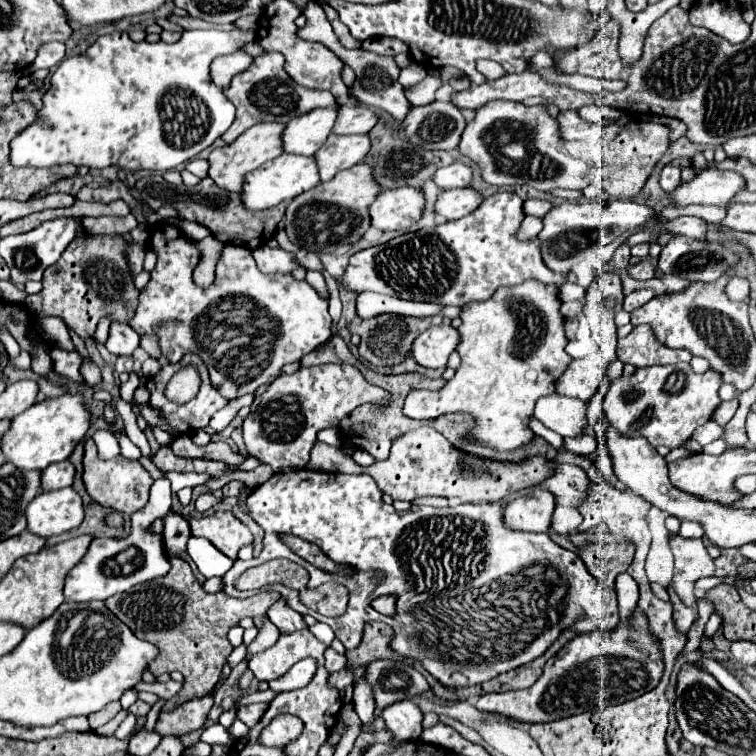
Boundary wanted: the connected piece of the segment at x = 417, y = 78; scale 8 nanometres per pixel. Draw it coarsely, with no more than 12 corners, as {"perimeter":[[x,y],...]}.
{"perimeter":[[413,62],[401,70],[399,84],[413,88],[427,76],[425,68]]}

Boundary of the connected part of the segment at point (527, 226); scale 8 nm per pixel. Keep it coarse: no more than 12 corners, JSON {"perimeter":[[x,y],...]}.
{"perimeter":[[525,216],[519,238],[533,238],[543,228],[541,218]]}

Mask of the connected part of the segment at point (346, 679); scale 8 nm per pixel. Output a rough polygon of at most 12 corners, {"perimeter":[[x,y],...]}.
{"perimeter":[[347,670],[331,672],[327,684],[343,690],[353,684],[353,674]]}

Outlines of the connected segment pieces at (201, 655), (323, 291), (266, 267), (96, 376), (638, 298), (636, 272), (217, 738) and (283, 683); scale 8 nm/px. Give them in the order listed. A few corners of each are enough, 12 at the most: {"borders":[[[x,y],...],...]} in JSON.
{"borders":[[[165,552],[169,574],[105,606],[159,646],[149,672],[179,670],[171,712],[207,696],[229,628],[265,618],[279,592],[209,594]],[[309,270],[307,282],[317,290],[321,298],[329,302],[327,290],[321,272]],[[261,246],[251,252],[265,274],[291,274],[293,252]],[[85,358],[85,382],[95,388],[103,382],[99,366]],[[635,290],[625,296],[627,312],[645,306],[655,290]],[[651,260],[629,266],[627,272],[635,280],[649,280],[655,274]],[[221,724],[203,730],[199,740],[207,744],[229,744]],[[297,662],[284,676],[269,682],[276,692],[306,686],[317,663]]]}

